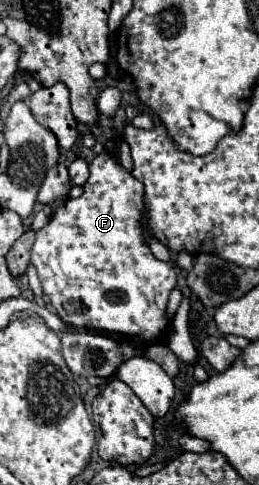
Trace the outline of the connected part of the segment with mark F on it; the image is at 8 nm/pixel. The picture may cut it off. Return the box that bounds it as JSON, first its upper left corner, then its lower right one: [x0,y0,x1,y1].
[31,146,177,344]

